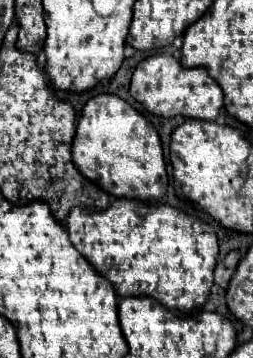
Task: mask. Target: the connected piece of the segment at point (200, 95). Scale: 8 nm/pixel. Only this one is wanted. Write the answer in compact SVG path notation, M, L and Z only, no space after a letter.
M152 55L144 61L138 63L138 67L132 73L132 81L130 81L130 95L152 115L158 117L176 117L176 115L184 115L190 119L204 119L204 121L214 121L222 109L222 89L220 85L210 79L210 75L206 73L206 69L186 69L180 65L180 61L176 61L172 55Z

